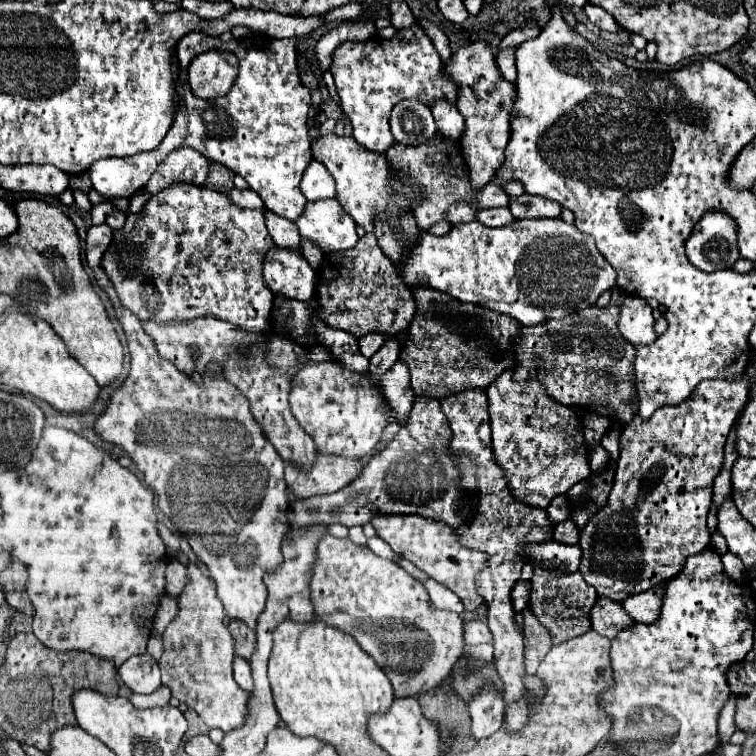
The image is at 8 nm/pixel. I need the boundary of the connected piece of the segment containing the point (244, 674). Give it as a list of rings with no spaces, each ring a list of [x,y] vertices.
[[[236,657],[234,659],[234,679],[236,679],[236,683],[242,687],[242,689],[246,689],[246,691],[252,691],[252,671],[250,671],[250,665],[248,665],[248,661],[246,659],[242,659],[242,657]]]

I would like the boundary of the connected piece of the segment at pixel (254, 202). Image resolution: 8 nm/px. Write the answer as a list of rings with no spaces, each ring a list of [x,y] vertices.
[[[232,189],[232,191],[228,193],[228,197],[230,197],[230,201],[232,201],[234,205],[238,205],[238,207],[254,207],[254,209],[264,207],[264,203],[262,203],[262,199],[260,199],[260,195],[258,195],[256,191]]]

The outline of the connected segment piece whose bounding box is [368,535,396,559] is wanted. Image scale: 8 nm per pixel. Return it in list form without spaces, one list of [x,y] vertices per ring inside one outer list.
[[[378,535],[368,541],[368,547],[370,547],[378,557],[384,557],[384,559],[394,559],[394,557],[396,557],[396,553],[392,551],[392,547],[390,547],[386,541],[382,541]]]

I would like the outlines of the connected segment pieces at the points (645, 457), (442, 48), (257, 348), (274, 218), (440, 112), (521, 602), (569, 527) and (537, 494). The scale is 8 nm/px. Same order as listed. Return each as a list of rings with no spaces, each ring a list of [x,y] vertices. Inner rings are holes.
[[[742,373],[738,379],[706,379],[686,403],[662,405],[648,421],[634,417],[620,435],[620,459],[616,461],[614,487],[608,503],[580,529],[582,573],[600,597],[624,601],[630,595],[652,589],[654,585],[678,575],[686,557],[700,553],[710,545],[706,515],[712,505],[712,483],[722,469],[726,437],[748,403],[750,377]]]
[[[418,19],[418,23],[422,23],[424,31],[426,31],[428,37],[432,39],[432,43],[434,43],[438,55],[442,57],[442,61],[450,59],[450,55],[452,55],[452,51],[450,51],[450,41],[448,41],[448,37],[442,33],[442,29],[438,29],[434,23],[430,23],[430,21],[426,21],[426,19]]]
[[[194,319],[194,323],[172,323],[172,325],[158,325],[144,321],[142,327],[154,339],[160,357],[172,361],[178,369],[186,371],[186,375],[192,375],[194,371],[198,371],[198,375],[204,375],[208,363],[222,365],[220,373],[226,377],[226,381],[238,387],[240,393],[248,399],[254,419],[260,423],[264,435],[270,439],[278,455],[292,463],[300,463],[304,469],[312,465],[316,457],[316,445],[312,437],[294,419],[288,405],[290,379],[294,379],[296,369],[282,371],[278,367],[270,367],[264,361],[264,349],[262,349],[264,341],[260,337],[248,335],[246,331],[238,331],[238,327],[230,327],[230,323],[222,323],[220,319]],[[188,347],[198,347],[200,351],[198,363],[192,363],[194,359]]]
[[[272,211],[266,213],[266,225],[268,225],[268,233],[274,241],[276,247],[282,247],[282,249],[292,249],[292,251],[302,251],[300,249],[300,233],[296,229],[296,225]]]
[[[438,101],[432,105],[432,115],[436,119],[436,125],[438,125],[438,131],[444,135],[444,137],[452,137],[454,141],[460,141],[462,137],[462,131],[464,131],[464,121],[462,121],[462,115],[454,109],[454,105],[444,105],[444,101]]]
[[[518,581],[512,589],[512,607],[516,611],[516,615],[522,615],[524,609],[528,607],[528,583],[526,581]]]
[[[564,521],[564,523],[558,523],[554,527],[554,539],[560,541],[560,543],[566,543],[566,545],[576,545],[578,543],[578,529],[572,521]]]
[[[504,371],[488,387],[492,447],[514,497],[532,507],[548,507],[550,501],[582,479],[590,477],[588,445],[582,437],[582,419],[574,409],[560,405],[546,395],[538,381],[512,381],[512,371]]]

